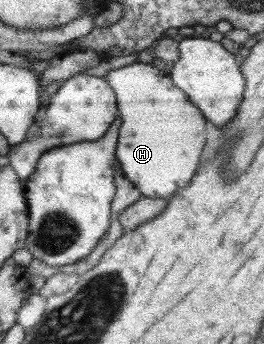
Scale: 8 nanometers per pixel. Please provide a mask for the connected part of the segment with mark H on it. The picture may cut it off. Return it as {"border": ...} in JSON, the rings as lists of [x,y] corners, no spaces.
{"border":[[[140,61],[118,69],[107,71],[105,80],[116,94],[116,104],[121,114],[121,126],[116,144],[116,160],[127,179],[145,197],[169,200],[177,189],[189,185],[197,167],[200,167],[203,145],[205,145],[205,117],[196,105],[191,104],[185,93],[172,83],[168,70]]]}

